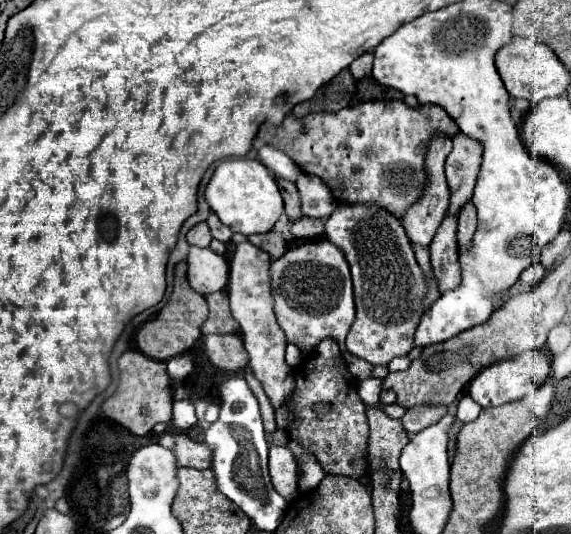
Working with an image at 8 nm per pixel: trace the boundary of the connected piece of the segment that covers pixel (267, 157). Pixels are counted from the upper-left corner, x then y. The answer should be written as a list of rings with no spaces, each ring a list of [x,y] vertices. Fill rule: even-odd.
[[[263,145],[261,149],[259,149],[259,161],[269,169],[269,171],[273,171],[273,175],[277,177],[277,179],[287,179],[287,181],[297,181],[297,177],[299,177],[299,167],[283,153],[283,151],[279,151],[279,149],[275,149],[275,147],[269,147],[269,145]]]

